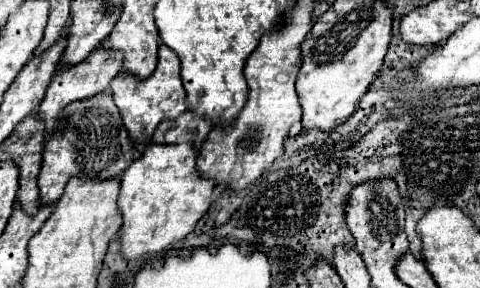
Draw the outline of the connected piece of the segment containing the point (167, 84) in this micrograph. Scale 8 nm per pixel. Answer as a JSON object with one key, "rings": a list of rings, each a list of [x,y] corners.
{"rings":[[[160,44],[158,66],[148,78],[138,78],[128,72],[120,72],[112,82],[112,96],[122,114],[122,122],[126,130],[130,130],[130,138],[134,140],[150,140],[156,126],[164,118],[178,118],[186,110],[186,92],[180,80],[180,58],[166,44]]]}

